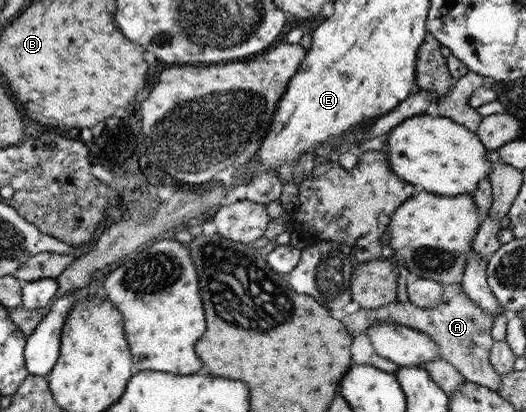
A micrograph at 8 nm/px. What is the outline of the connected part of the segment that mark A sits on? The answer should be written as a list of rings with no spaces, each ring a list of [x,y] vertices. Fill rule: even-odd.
[[[441,283],[441,285],[444,289],[444,293],[442,293],[444,297],[442,297],[440,305],[436,305],[436,307],[426,309],[426,307],[417,307],[410,301],[402,304],[395,300],[393,303],[374,310],[361,308],[355,313],[344,316],[341,321],[353,338],[359,337],[376,321],[398,323],[422,331],[437,342],[439,358],[451,363],[467,379],[467,382],[475,383],[498,393],[501,388],[501,376],[497,374],[490,363],[490,350],[494,344],[494,340],[491,338],[491,327],[493,327],[495,317],[483,313],[483,310],[466,296],[461,283]]]

